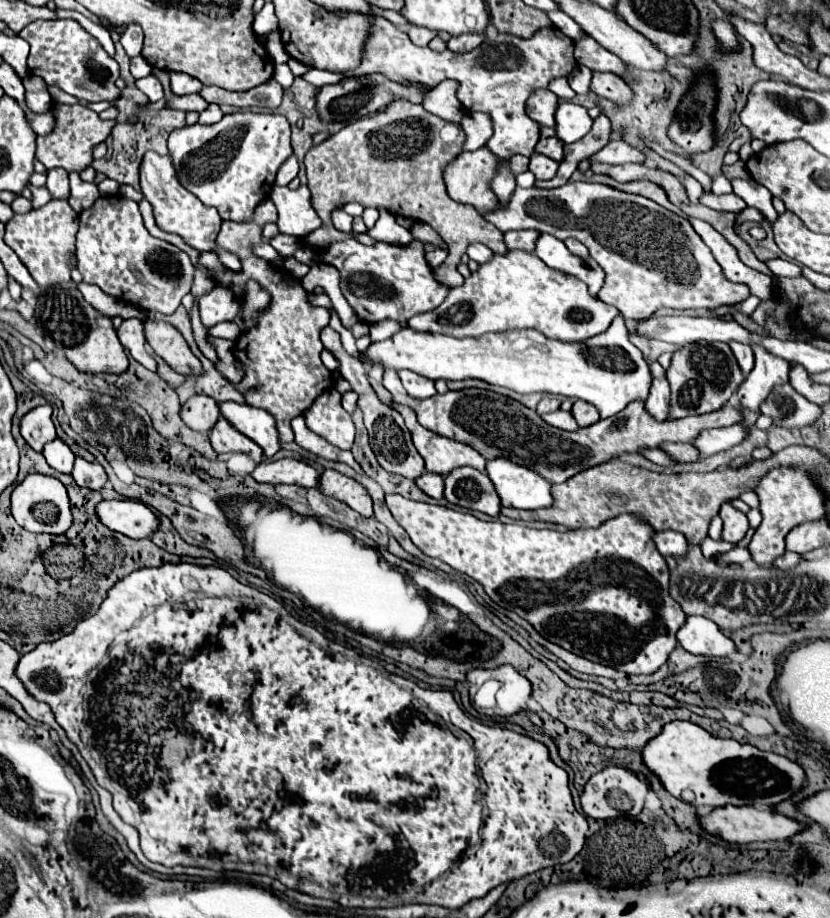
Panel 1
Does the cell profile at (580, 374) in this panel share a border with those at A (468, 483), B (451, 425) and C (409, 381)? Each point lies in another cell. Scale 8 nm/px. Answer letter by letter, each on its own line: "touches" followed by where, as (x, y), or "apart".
A: apart
B: touches (623, 409)
C: touches (417, 373)

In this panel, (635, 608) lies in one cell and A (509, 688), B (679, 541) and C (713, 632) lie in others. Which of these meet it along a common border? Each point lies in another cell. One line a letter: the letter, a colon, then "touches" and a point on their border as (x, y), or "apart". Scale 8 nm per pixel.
A: apart
B: touches (656, 546)
C: touches (678, 630)

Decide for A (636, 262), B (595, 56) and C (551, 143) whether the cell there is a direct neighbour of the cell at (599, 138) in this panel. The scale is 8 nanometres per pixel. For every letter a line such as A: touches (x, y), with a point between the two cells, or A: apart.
A: touches (551, 188)
B: apart
C: touches (563, 154)

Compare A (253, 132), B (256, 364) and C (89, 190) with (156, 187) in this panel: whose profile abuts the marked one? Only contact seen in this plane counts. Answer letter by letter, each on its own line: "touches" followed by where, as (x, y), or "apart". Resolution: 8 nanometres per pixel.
A: touches (192, 192)
B: touches (215, 240)
C: apart

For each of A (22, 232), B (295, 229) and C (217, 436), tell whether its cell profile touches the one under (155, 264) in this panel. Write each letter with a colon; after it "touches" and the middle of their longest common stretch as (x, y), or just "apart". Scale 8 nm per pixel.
A: touches (74, 240)
B: apart
C: apart

